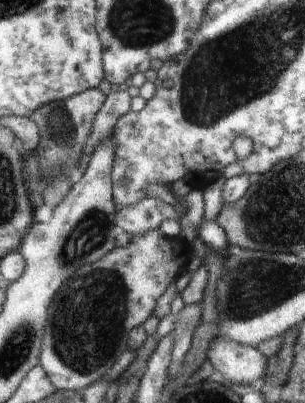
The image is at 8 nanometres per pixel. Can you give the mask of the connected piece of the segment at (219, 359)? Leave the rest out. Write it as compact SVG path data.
M218 336L211 344L207 360L213 364L217 374L225 378L229 384L251 385L257 382L263 372L267 358L256 348L237 344Z

